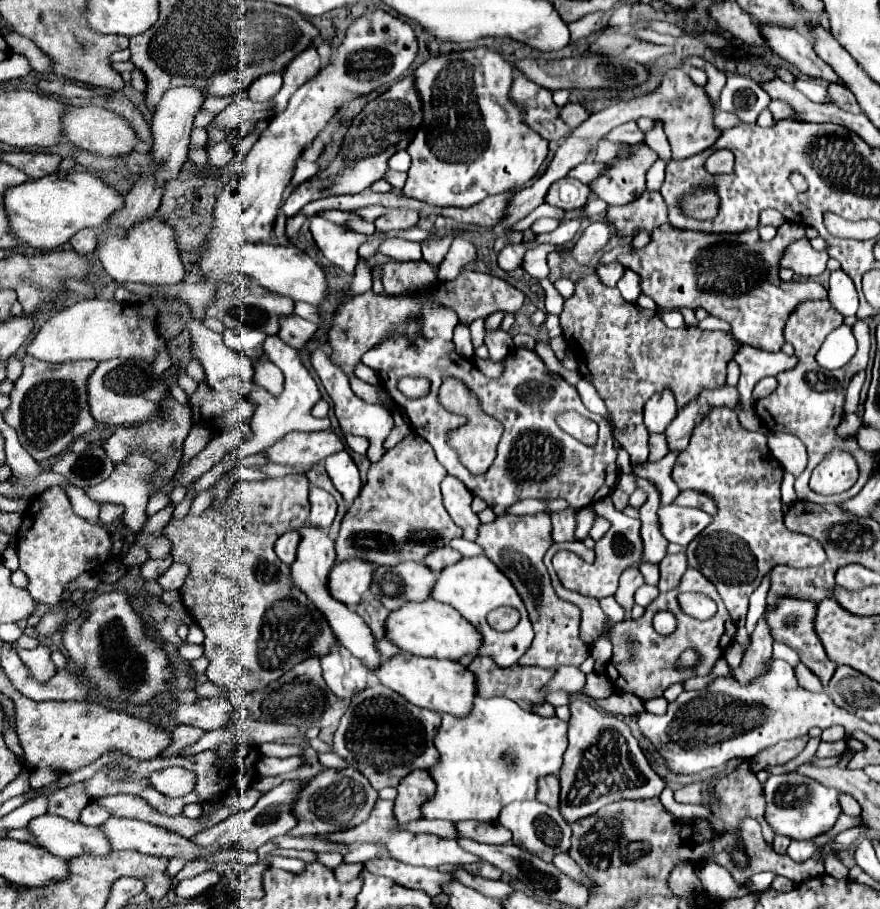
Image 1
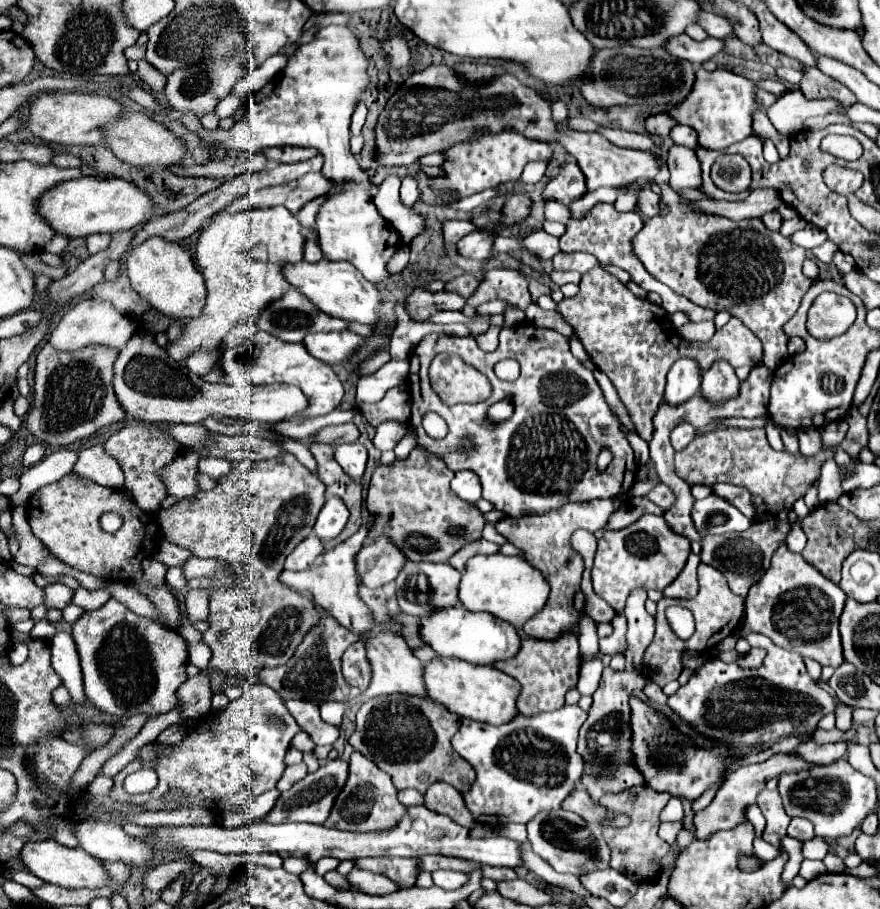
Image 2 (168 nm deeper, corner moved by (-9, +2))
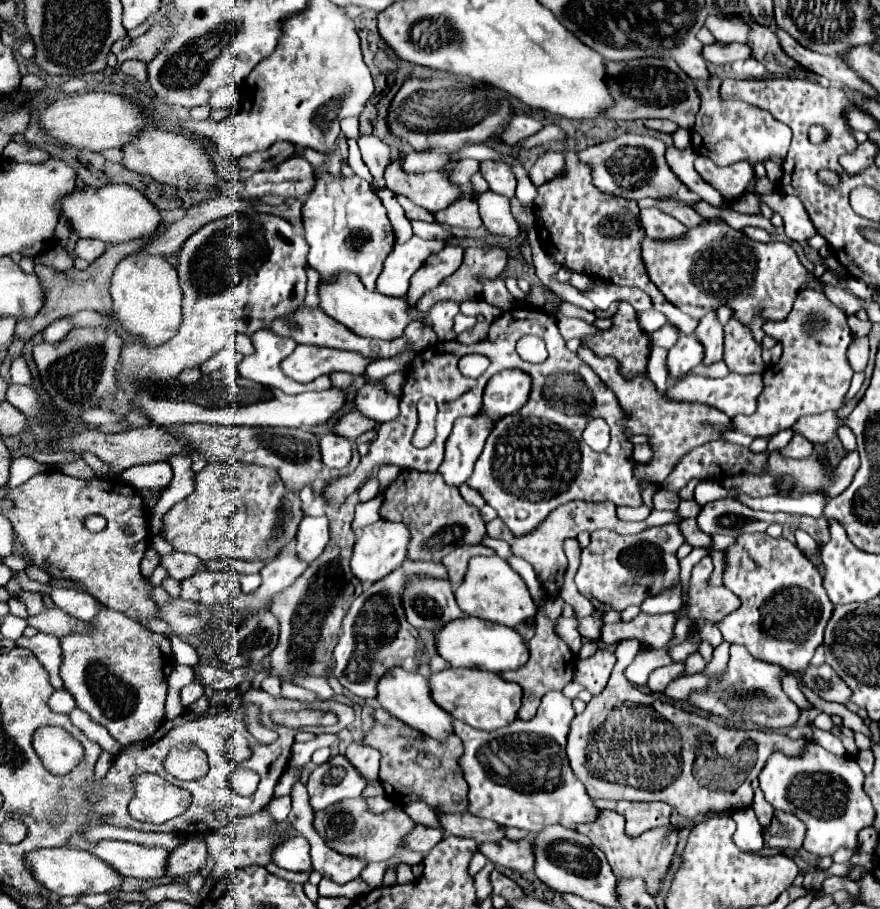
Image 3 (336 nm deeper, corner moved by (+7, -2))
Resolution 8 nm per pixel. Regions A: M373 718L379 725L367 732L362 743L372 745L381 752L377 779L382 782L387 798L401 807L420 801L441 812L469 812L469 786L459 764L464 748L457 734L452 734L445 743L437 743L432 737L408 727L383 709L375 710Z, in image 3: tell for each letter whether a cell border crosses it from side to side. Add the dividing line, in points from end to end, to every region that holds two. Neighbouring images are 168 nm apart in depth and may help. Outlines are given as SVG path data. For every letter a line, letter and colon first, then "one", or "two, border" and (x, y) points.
A: one

